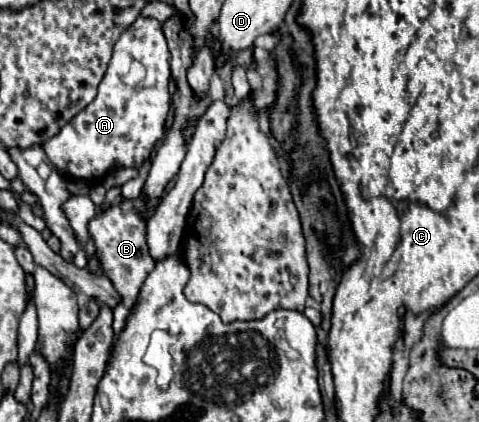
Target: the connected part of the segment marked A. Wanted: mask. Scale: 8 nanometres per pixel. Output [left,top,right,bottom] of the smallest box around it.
[43,16,169,184]

